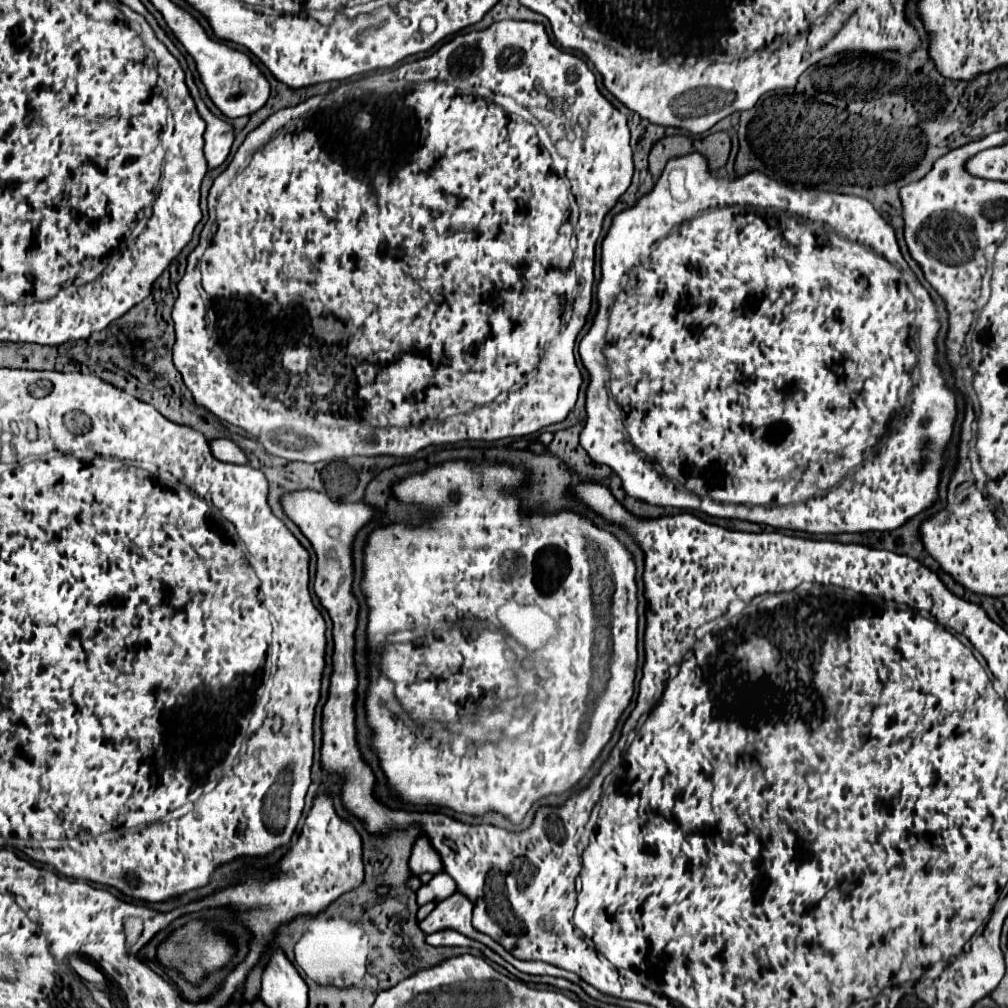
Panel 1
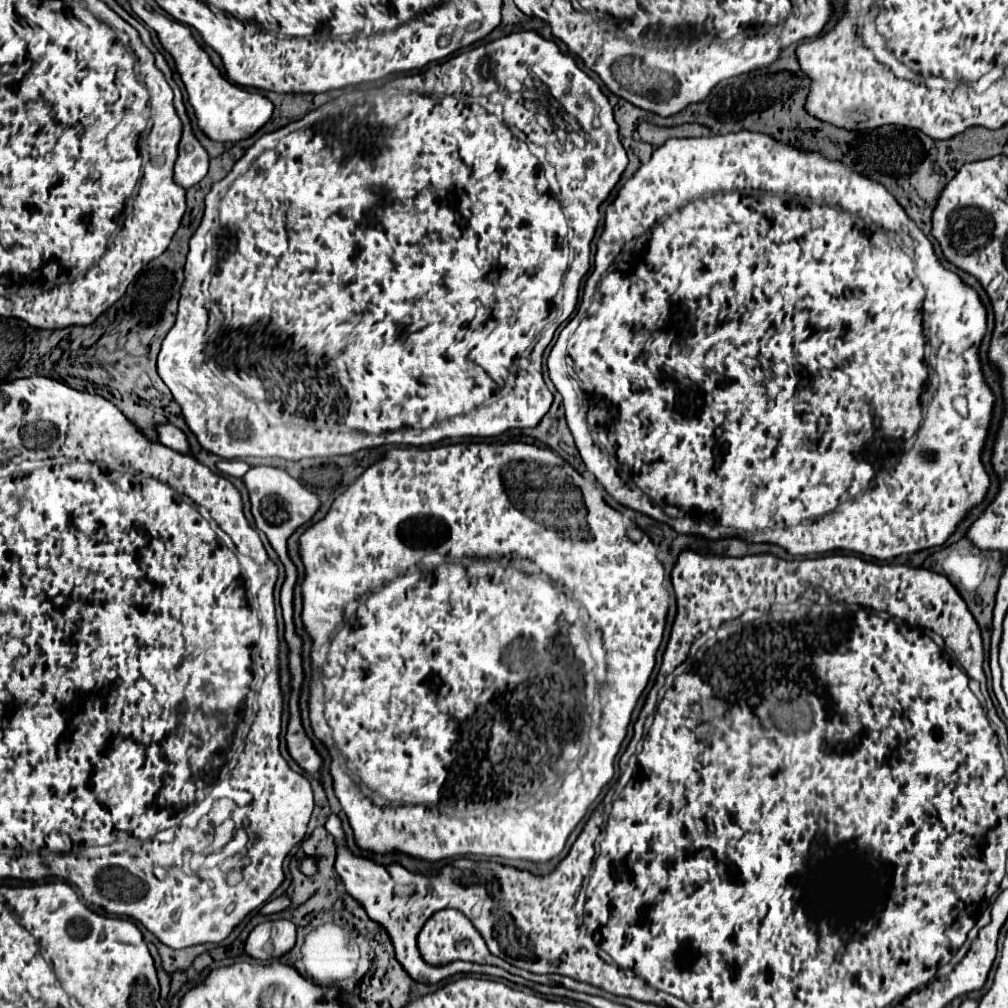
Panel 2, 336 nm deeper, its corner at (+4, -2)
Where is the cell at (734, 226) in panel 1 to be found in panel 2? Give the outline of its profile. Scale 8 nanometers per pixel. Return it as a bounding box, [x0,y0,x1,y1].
[548,130,994,560]

